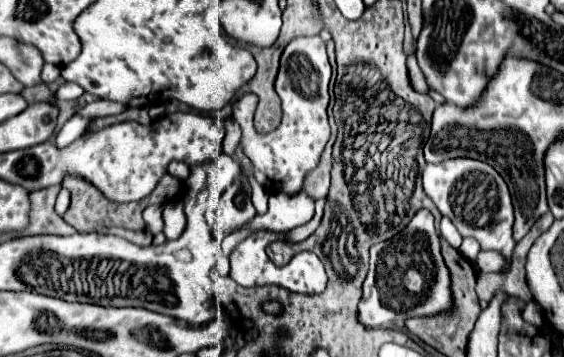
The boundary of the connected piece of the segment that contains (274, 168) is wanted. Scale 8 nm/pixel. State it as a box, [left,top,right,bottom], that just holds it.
[232,35,330,193]

